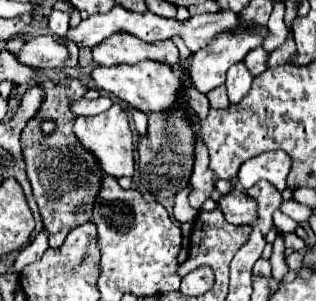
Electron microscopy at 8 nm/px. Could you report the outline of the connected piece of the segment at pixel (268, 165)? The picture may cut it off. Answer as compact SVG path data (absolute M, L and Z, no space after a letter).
M267 152L245 160L239 168L237 182L243 190L251 188L257 180L269 180L273 186L285 186L291 170L291 158L285 152Z

